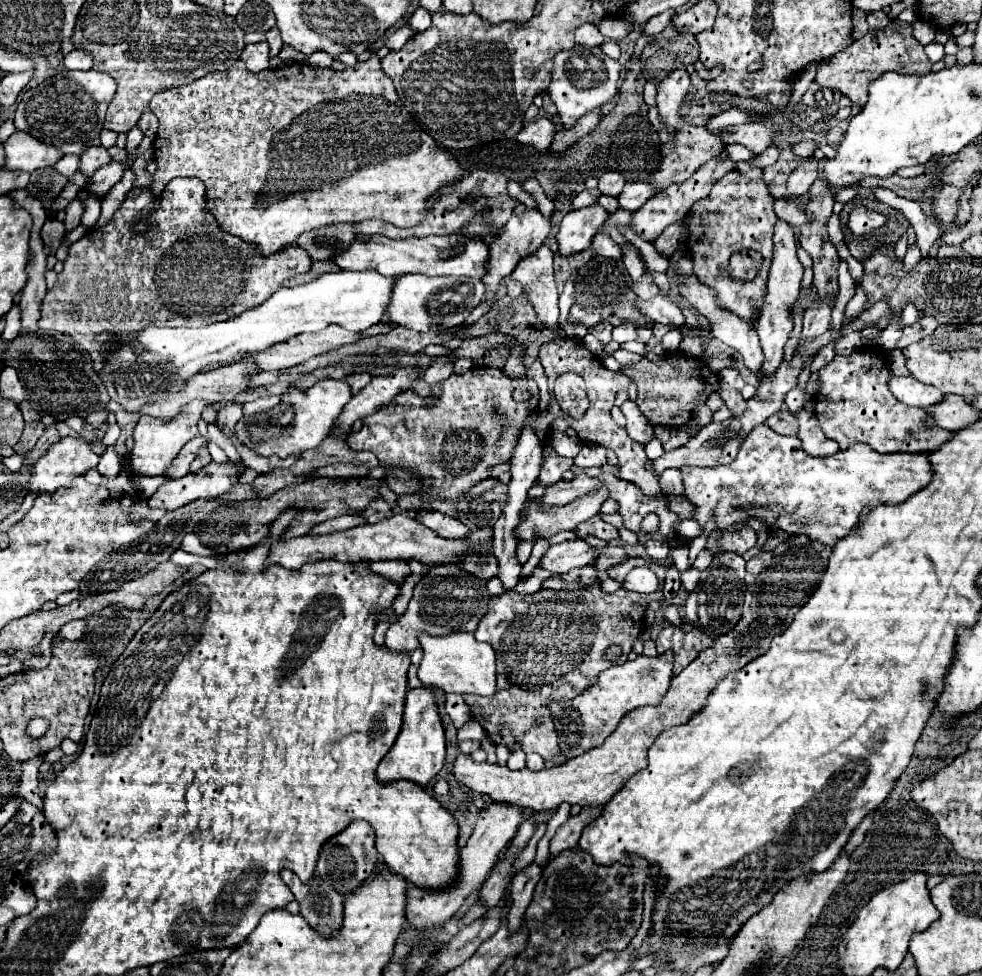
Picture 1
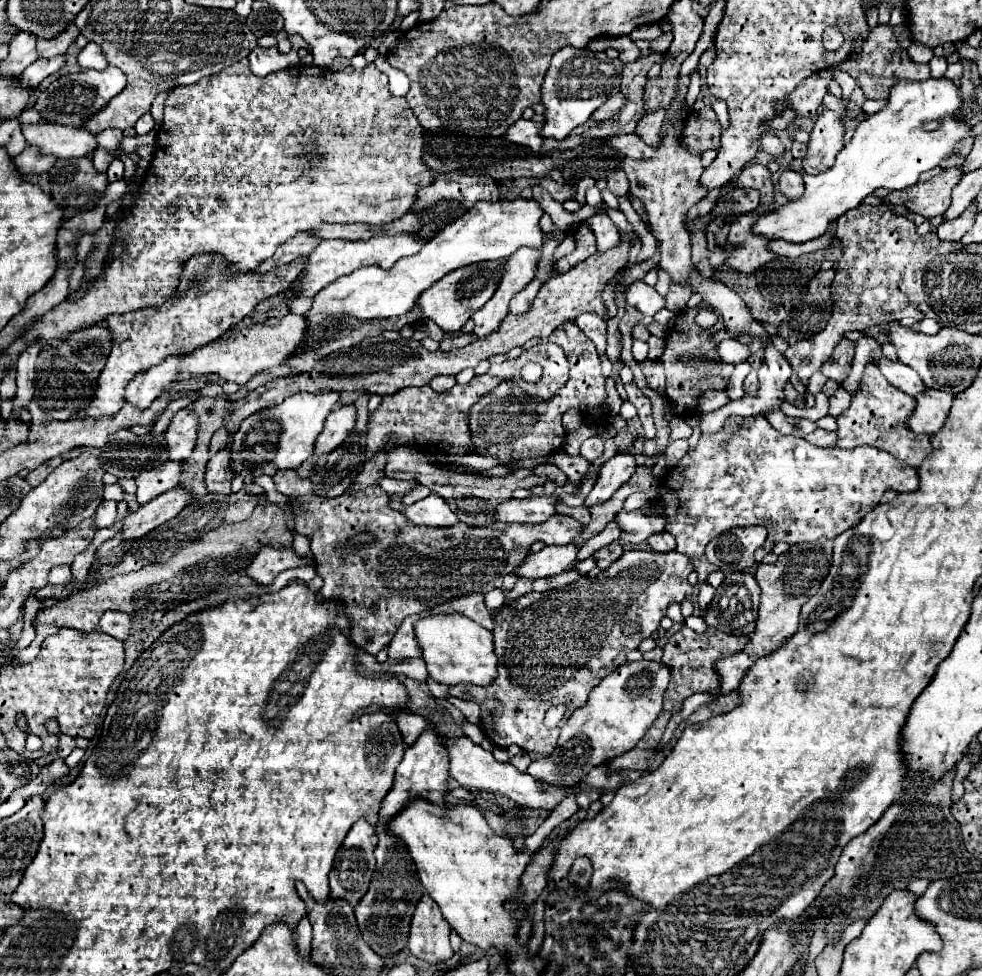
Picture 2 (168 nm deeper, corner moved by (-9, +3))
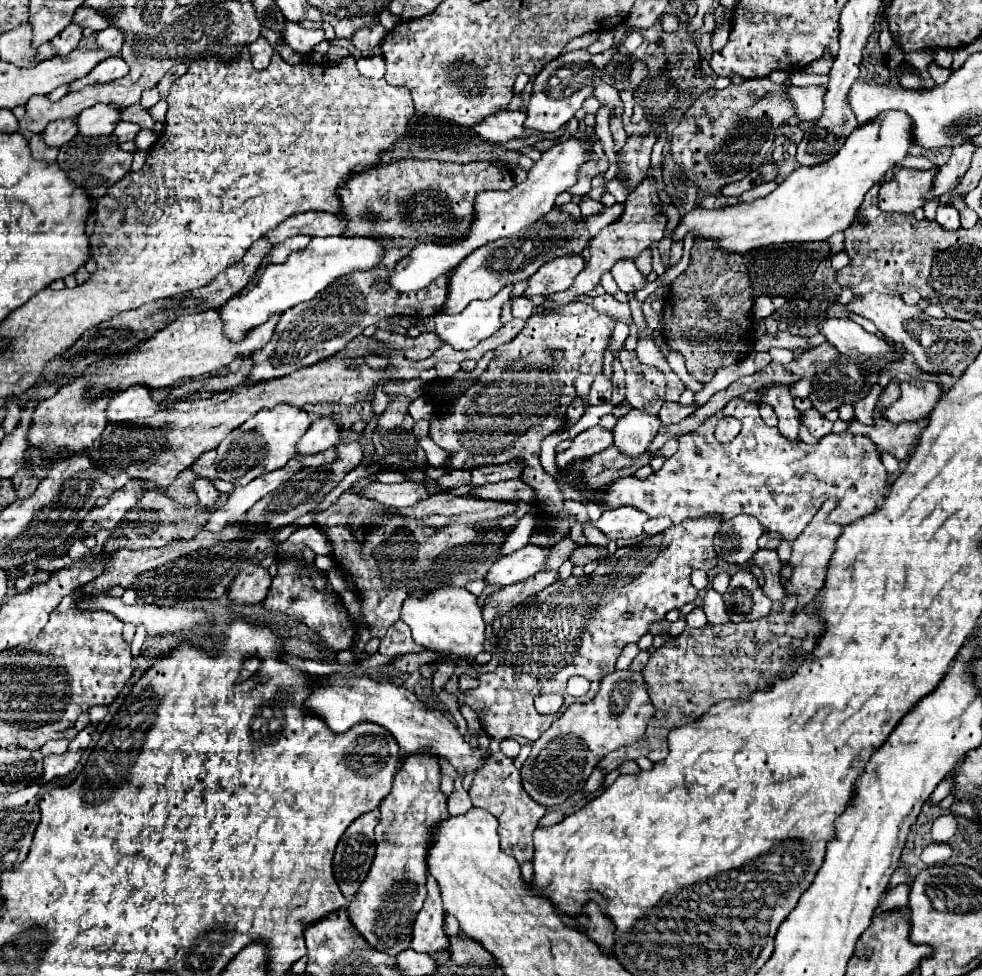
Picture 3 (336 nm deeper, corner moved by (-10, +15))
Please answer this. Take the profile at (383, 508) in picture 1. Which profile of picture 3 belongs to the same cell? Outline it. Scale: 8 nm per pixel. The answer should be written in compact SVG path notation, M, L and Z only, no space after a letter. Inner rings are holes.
M354 487L344 491L336 503L332 503L328 509L314 513L314 525L326 535L326 539L332 545L332 559L336 569L340 569L346 575L346 581L352 585L356 597L360 599L362 609L362 621L366 623L372 637L382 639L400 617L400 607L410 597L424 597L430 591L454 585L454 587L466 587L472 581L486 579L490 567L494 561L500 559L502 543L506 541L504 529L476 529L472 525L446 525L446 527L428 527L416 517L406 517L402 513L394 513L392 507L382 505L378 501L372 501L368 497L362 497L360 491ZM366 515L372 515L372 523L368 527L354 527L354 525L338 525L338 521L346 519L366 519ZM362 533L362 541L356 541L354 537Z

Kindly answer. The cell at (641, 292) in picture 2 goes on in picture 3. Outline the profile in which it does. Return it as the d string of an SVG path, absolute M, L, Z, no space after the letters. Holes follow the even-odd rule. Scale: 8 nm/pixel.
M620 261L620 265L614 265L612 277L618 283L620 291L624 291L624 293L632 293L632 289L634 291L644 289L644 285L646 285L646 277L638 271L634 261Z

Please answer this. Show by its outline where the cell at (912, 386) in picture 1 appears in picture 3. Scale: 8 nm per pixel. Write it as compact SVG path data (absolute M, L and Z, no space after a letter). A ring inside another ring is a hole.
M826 319L820 323L820 333L842 353L842 355L866 355L886 357L890 343L864 331L852 319Z

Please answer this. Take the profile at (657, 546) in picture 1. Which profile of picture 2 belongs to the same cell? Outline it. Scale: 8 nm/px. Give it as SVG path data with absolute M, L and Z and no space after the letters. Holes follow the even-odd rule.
M661 531L661 533L655 533L647 539L647 543L651 545L653 551L661 551L661 553L667 553L667 551L673 551L675 549L675 539L671 537L671 533L667 531Z

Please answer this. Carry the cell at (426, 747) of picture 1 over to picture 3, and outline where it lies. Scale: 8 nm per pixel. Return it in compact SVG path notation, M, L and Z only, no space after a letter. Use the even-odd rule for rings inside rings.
M432 753L404 757L394 777L392 791L382 799L382 819L376 825L376 857L358 893L348 905L348 915L366 941L388 955L410 947L412 925L426 897L426 849L438 821L448 817L446 795L440 791L440 761Z

